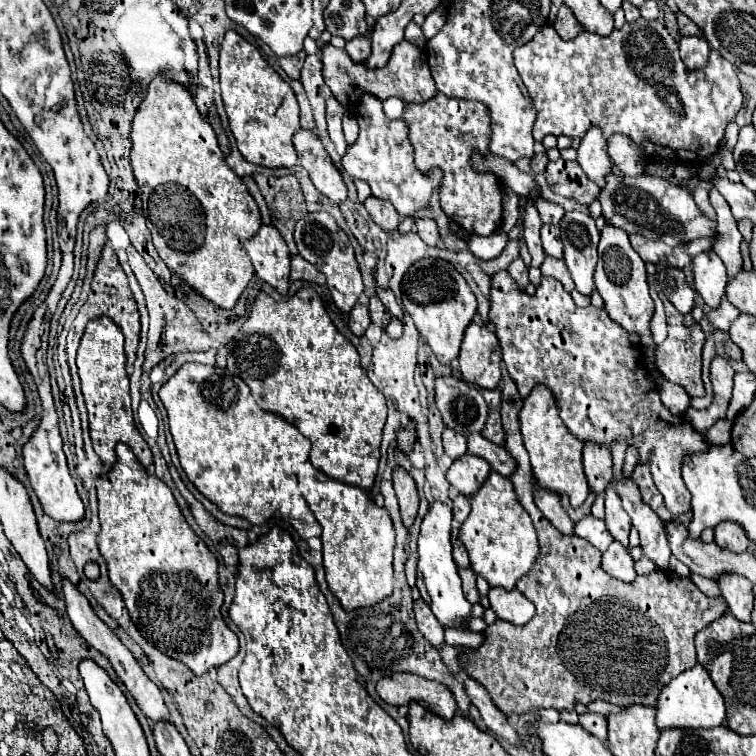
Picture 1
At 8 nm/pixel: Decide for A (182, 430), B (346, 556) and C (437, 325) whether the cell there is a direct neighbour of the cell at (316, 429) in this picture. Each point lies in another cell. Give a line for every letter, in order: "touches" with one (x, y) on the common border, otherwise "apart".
A: touches (270, 411)
B: touches (338, 479)
C: apart

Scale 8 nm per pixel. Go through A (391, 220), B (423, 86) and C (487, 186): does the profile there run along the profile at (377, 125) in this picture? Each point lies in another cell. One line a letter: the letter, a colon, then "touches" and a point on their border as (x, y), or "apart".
A: touches (390, 202)
B: touches (362, 95)
C: touches (413, 155)

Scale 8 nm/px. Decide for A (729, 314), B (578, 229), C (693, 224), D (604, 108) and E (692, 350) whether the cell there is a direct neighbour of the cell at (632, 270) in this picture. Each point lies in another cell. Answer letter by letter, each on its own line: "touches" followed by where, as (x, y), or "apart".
A: apart
B: touches (596, 263)
C: touches (618, 227)
D: apart
E: touches (655, 358)

